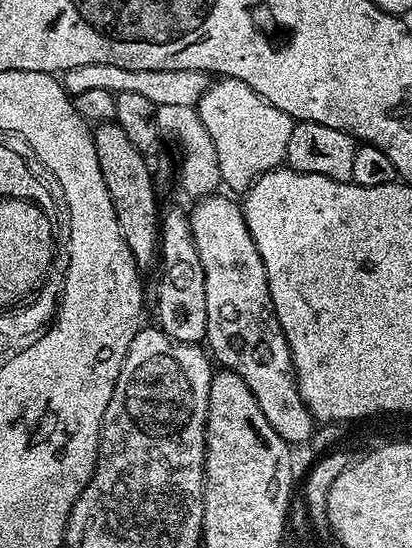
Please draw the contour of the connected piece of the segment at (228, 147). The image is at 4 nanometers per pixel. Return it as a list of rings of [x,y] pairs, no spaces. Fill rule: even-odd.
[[[219,77],[212,80],[198,98],[197,110],[217,149],[220,175],[226,187],[236,189],[239,195],[246,194],[258,177],[284,164],[295,121],[257,95],[253,87],[232,77]]]

